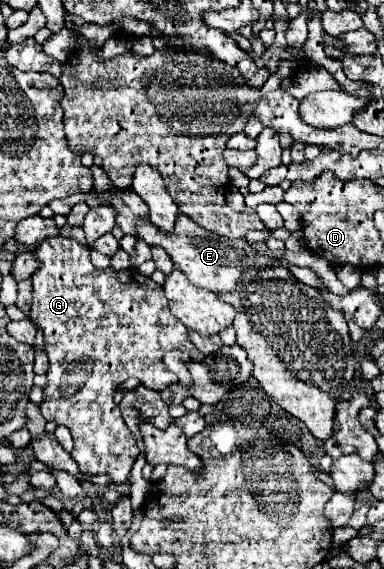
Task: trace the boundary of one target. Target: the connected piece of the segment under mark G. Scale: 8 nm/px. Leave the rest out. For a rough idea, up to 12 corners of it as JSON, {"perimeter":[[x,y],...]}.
{"perimeter":[[73,238],[35,250],[29,320],[41,414],[81,474],[125,482],[139,454],[115,388],[203,360],[165,292],[99,270]]}

